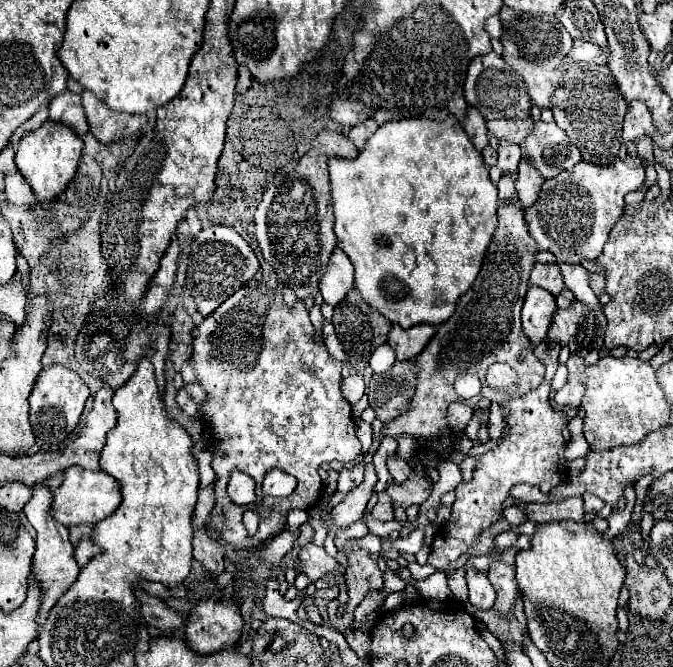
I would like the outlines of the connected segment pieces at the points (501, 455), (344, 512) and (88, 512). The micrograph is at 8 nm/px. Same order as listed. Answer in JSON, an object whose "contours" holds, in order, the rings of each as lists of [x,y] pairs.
{"contours":[[[[540,342],[534,346],[536,358],[546,366],[546,378],[540,388],[524,394],[512,396],[504,404],[504,410],[510,414],[508,424],[510,432],[504,436],[504,442],[494,450],[482,454],[478,458],[478,466],[474,468],[474,478],[470,482],[460,482],[456,488],[456,502],[452,506],[450,520],[438,530],[432,544],[432,554],[428,564],[438,568],[438,572],[446,572],[452,568],[458,558],[470,556],[470,548],[478,544],[482,532],[490,530],[502,518],[504,502],[510,496],[510,490],[516,484],[532,484],[550,494],[552,488],[564,482],[566,458],[564,458],[564,438],[562,430],[566,426],[566,416],[560,410],[554,410],[548,402],[550,398],[550,378],[558,368],[558,346],[548,346],[548,342]]],[[[368,462],[364,482],[360,486],[356,486],[352,492],[348,492],[348,496],[338,506],[332,508],[332,530],[334,530],[334,534],[338,534],[338,530],[348,528],[350,524],[354,524],[356,520],[362,518],[366,502],[372,496],[372,488],[374,488],[376,480],[378,478],[376,478],[374,466],[372,466],[372,462]]],[[[72,466],[64,470],[64,482],[60,484],[60,488],[56,488],[54,492],[54,502],[52,502],[52,518],[58,524],[64,526],[72,526],[72,524],[98,524],[100,520],[108,518],[120,504],[120,488],[118,482],[112,480],[112,476],[108,476],[106,472],[98,470],[84,470],[80,466]]]]}

